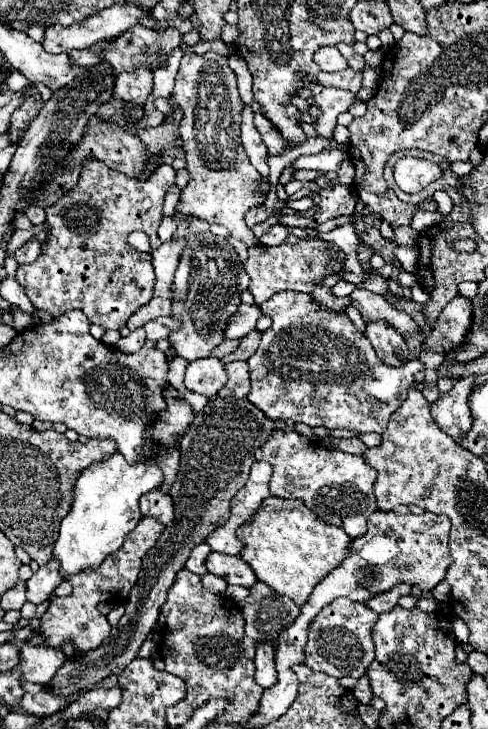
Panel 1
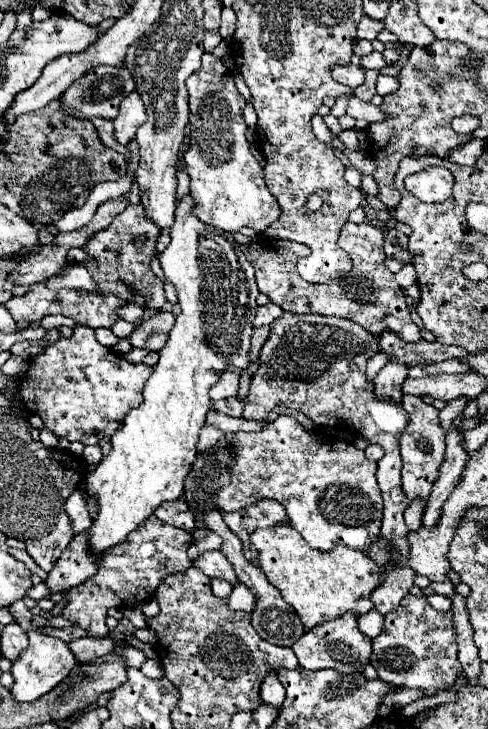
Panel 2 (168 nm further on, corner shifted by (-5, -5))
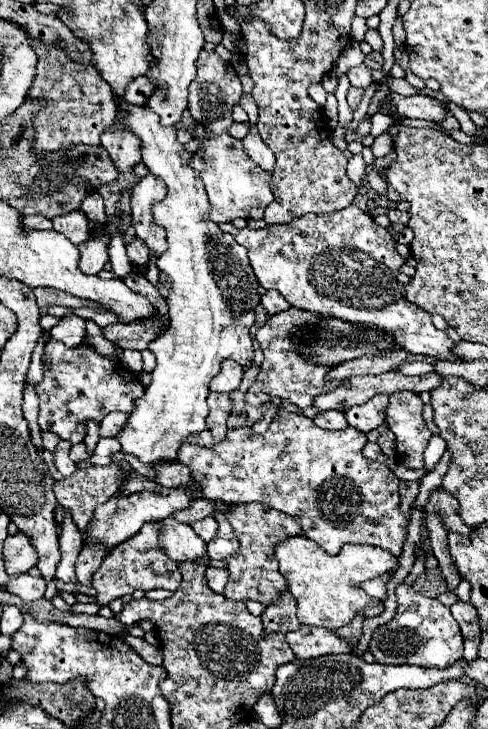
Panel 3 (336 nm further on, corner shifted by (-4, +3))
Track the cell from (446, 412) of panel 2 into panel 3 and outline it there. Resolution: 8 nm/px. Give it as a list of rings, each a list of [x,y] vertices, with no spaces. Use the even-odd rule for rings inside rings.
[[[433,435],[430,442],[428,442],[426,452],[424,452],[424,468],[426,468],[426,472],[430,472],[438,464],[444,450],[446,450],[444,439],[440,435]]]

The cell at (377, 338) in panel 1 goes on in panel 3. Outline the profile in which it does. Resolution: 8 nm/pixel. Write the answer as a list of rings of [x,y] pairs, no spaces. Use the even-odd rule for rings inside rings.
[[[376,394],[366,404],[352,406],[350,410],[346,410],[348,426],[352,426],[356,430],[362,430],[362,432],[378,428],[380,424],[384,424],[388,400],[390,400],[388,394]]]

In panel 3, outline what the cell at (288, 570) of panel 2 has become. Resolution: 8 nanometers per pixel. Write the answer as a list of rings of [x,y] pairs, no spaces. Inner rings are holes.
[[[290,536],[288,540],[276,544],[274,556],[280,564],[282,576],[288,580],[288,592],[298,602],[298,620],[302,624],[334,630],[348,624],[354,614],[362,614],[368,618],[382,614],[384,604],[368,596],[362,590],[362,582],[398,568],[398,558],[390,552],[384,552],[382,548],[344,544],[344,548],[336,556],[330,556],[306,536]]]

